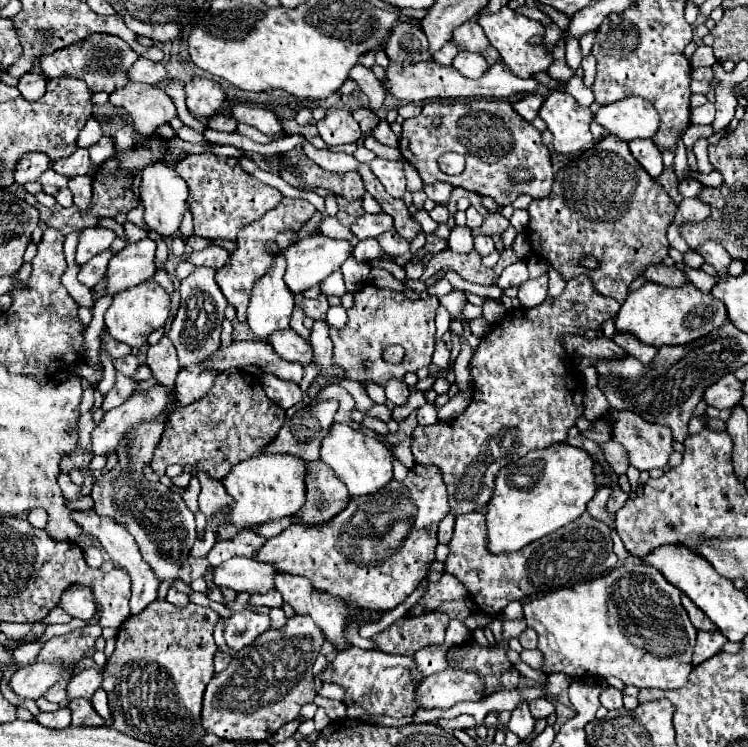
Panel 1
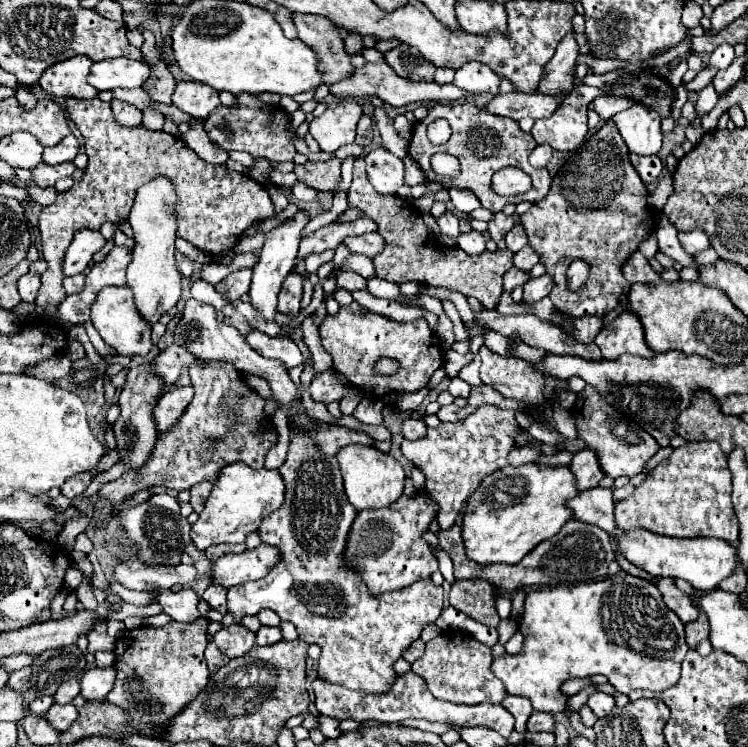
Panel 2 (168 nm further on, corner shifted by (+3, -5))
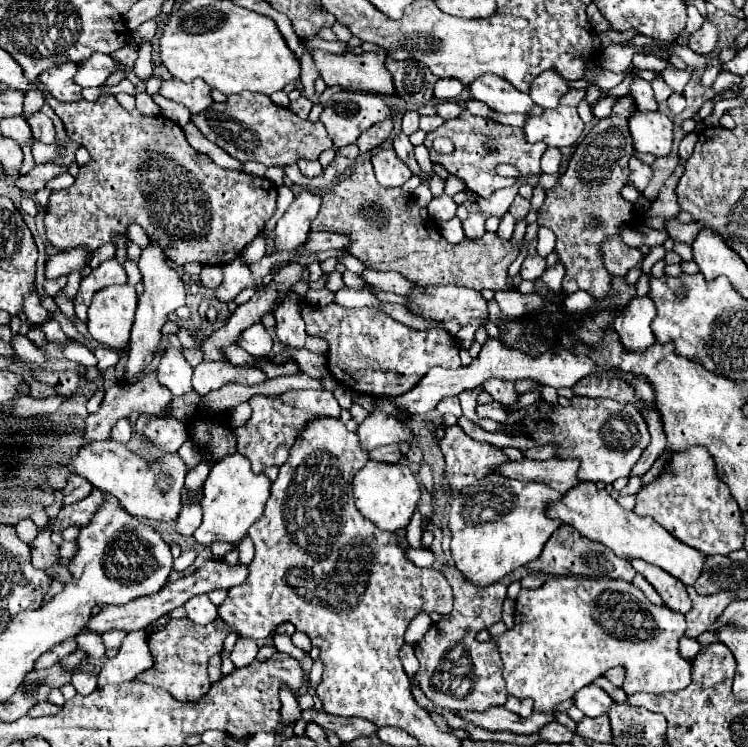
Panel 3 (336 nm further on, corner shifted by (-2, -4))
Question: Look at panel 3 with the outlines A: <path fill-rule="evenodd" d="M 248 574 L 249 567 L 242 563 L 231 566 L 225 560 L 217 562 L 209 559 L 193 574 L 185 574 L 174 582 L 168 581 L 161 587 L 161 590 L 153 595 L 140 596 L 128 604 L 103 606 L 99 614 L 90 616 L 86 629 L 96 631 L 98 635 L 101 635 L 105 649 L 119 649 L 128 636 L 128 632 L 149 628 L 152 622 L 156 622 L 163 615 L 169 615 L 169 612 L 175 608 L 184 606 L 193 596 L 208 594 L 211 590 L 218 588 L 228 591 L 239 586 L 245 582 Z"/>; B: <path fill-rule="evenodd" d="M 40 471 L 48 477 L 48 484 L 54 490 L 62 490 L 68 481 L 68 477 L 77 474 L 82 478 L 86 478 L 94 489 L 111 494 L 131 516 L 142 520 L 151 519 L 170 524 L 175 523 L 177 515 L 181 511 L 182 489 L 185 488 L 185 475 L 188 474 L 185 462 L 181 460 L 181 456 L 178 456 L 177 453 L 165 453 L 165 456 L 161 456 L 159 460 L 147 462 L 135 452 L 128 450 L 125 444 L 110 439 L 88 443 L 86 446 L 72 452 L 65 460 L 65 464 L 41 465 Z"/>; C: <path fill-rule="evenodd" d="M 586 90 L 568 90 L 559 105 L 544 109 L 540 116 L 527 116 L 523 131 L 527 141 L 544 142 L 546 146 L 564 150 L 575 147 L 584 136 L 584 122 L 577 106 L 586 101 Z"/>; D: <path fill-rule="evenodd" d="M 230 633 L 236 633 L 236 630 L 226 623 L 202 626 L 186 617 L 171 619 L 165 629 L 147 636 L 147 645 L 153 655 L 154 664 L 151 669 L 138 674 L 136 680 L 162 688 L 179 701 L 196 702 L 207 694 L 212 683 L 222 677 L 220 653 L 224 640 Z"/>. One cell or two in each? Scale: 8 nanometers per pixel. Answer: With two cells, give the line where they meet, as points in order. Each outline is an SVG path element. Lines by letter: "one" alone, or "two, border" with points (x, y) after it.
A: two, border (127, 632), (122, 629), (113, 628), (108, 629), (101, 635)
B: one
C: one
D: two, border (219, 655), (215, 654), (207, 662), (207, 676), (211, 683)

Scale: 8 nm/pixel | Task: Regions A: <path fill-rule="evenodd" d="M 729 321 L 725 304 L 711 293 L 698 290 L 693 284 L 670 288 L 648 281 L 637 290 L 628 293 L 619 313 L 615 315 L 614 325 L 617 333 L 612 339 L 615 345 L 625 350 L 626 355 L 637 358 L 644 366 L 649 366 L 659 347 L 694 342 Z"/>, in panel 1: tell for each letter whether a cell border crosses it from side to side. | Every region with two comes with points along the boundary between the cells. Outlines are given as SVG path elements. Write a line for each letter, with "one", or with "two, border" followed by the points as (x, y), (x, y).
A: two, border (617, 331), (632, 333), (643, 342), (648, 345), (654, 345), (657, 348)

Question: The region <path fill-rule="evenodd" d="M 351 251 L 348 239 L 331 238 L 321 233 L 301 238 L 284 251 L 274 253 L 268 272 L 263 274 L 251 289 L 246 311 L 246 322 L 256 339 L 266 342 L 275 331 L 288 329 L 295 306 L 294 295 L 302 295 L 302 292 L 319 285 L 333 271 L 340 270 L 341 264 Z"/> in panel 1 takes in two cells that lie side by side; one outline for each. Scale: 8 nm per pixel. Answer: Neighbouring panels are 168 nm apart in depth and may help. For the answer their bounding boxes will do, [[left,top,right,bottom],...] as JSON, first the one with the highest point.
[[284,233,351,295],[246,251,295,342]]

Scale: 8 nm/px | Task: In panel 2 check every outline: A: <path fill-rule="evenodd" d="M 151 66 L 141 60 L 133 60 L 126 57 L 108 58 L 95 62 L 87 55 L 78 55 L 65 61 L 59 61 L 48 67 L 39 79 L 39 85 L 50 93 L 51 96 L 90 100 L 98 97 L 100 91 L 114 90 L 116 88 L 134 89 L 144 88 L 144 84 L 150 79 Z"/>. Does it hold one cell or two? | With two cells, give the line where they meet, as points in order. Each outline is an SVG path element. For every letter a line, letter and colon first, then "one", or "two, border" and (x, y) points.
A: two, border (94, 61), (88, 70), (87, 80), (99, 91)

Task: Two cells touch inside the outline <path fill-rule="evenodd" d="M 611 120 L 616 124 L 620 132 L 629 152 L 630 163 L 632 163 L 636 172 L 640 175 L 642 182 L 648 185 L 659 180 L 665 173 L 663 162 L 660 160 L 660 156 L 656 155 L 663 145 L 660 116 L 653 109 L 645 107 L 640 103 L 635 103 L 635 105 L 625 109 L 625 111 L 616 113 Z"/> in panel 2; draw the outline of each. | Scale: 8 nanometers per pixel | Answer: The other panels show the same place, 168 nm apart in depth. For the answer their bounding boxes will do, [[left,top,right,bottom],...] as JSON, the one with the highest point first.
[[611,103,663,155],[629,153,665,185]]

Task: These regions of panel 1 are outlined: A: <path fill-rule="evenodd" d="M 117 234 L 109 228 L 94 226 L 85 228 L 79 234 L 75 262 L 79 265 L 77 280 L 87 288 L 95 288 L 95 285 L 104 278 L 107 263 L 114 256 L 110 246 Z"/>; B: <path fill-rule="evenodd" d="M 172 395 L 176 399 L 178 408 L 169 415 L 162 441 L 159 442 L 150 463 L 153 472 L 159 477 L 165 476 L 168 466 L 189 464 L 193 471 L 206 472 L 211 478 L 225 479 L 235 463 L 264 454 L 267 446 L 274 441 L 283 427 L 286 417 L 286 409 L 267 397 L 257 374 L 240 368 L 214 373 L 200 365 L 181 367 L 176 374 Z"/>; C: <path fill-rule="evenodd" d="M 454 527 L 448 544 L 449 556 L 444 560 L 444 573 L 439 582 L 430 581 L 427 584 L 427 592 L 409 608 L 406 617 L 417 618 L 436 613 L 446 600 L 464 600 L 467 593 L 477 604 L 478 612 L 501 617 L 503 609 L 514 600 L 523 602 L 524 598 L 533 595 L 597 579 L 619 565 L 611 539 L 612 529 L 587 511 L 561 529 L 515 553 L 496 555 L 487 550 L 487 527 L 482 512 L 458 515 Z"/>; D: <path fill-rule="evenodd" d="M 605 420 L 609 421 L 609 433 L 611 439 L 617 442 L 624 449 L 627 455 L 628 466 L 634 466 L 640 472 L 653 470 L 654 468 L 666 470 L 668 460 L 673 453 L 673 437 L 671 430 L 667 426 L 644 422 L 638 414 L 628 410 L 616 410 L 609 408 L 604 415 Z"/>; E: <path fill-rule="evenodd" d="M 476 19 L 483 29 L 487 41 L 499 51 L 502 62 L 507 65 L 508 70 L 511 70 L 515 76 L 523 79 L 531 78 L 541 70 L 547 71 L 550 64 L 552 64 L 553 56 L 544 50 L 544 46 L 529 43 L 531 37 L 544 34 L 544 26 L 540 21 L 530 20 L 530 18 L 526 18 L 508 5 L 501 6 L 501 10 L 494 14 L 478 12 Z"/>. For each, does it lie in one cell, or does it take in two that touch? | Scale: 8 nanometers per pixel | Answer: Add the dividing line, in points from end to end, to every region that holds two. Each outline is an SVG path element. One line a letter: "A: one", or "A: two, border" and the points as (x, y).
A: two, border (109, 249), (97, 253), (79, 266)
B: two, border (216, 373), (210, 387), (201, 397), (198, 397), (191, 403), (178, 407)
C: two, border (444, 572), (452, 573), (467, 592)
D: one
E: one

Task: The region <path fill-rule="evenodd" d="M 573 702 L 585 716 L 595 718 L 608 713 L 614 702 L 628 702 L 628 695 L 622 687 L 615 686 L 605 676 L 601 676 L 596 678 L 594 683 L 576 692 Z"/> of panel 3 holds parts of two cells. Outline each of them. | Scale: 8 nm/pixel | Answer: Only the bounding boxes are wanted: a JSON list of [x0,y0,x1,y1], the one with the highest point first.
[[594,676,628,702],[573,683,614,718]]

